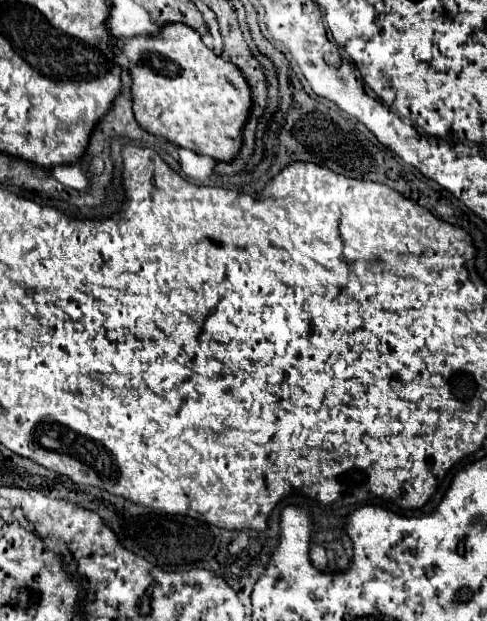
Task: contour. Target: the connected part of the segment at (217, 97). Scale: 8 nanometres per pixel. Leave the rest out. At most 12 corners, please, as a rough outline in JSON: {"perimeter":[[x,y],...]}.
{"perimeter":[[184,24],[124,40],[134,116],[232,162],[246,78]]}

